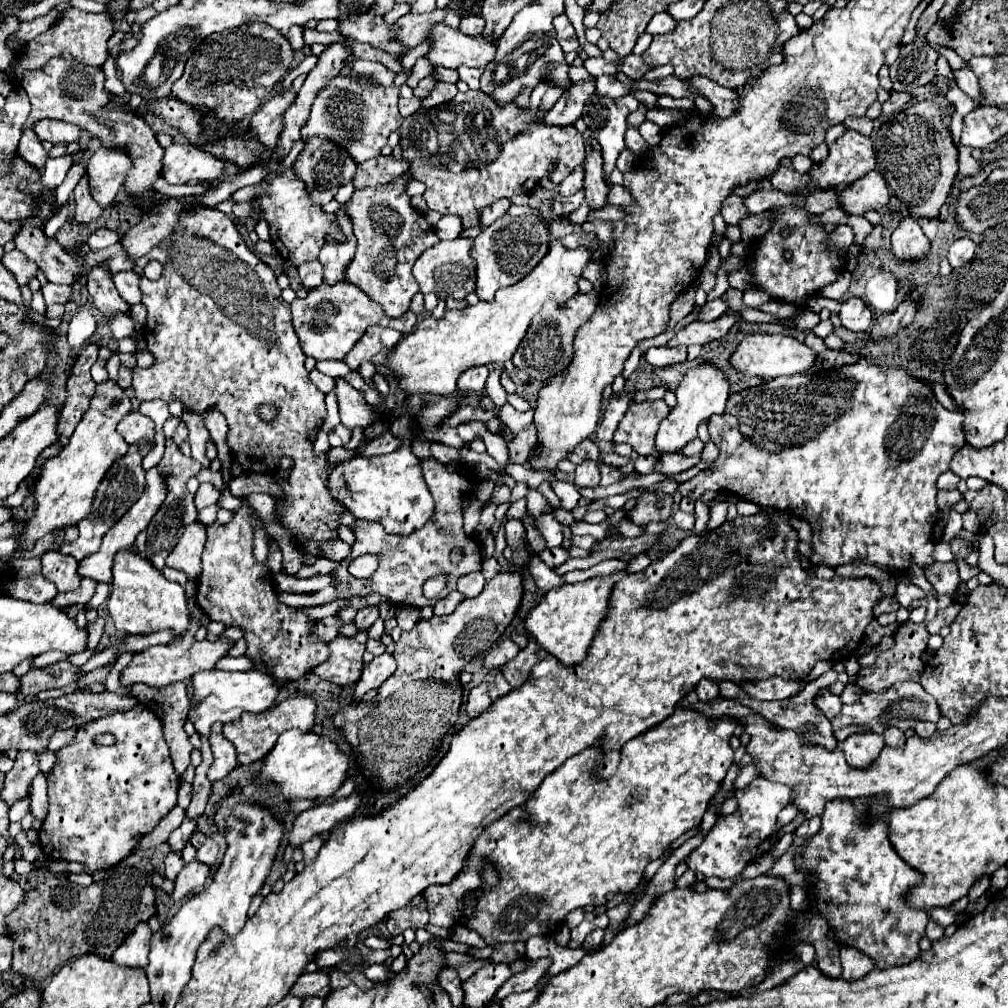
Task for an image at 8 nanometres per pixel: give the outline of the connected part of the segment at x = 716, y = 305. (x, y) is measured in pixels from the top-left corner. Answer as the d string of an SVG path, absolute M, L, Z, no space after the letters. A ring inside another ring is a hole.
M713 300L713 302L707 302L701 306L701 314L699 314L699 320L715 320L719 316L723 316L725 312L729 310L729 304L725 300Z

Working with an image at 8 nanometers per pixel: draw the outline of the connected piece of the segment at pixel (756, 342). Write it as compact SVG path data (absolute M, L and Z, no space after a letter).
M749 334L731 356L731 364L749 376L761 376L773 380L777 376L791 376L809 370L817 360L817 354L789 334Z

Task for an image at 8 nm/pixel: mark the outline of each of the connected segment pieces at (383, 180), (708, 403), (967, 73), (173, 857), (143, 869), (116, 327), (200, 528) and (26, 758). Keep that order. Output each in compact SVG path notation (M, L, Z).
M377 156L377 160L367 160L357 166L353 182L357 188L387 184L389 180L395 180L397 176L407 172L409 168L411 164L407 164L407 160L397 160L393 156Z
M705 362L705 364L699 364L699 366L691 368L683 376L683 380L679 382L679 386L675 390L677 406L669 412L669 416L659 426L659 432L657 432L657 448L659 448L659 452L663 452L663 454L679 452L685 444L689 444L693 438L697 438L697 426L701 422L705 422L713 414L725 412L729 386L731 386L729 380L725 378L725 374L715 364Z
M965 66L965 68L959 68L959 70L953 70L953 78L955 78L957 86L959 86L969 98L973 98L975 102L979 100L981 90L979 90L979 82L977 82L975 74L971 72L971 68Z
M171 852L171 854L165 858L163 866L165 866L165 878L167 878L167 880L173 880L173 878L181 872L181 868L183 868L183 860L181 860L179 854Z
M135 850L109 868L101 882L83 888L65 876L49 876L25 894L23 904L7 914L7 936L13 940L11 970L41 982L55 974L71 958L95 954L111 958L139 922L155 914L155 888L151 886L151 864Z
M117 314L117 316L113 316L113 318L109 320L109 324L111 324L113 336L115 336L117 340L121 340L121 338L131 338L131 336L135 334L135 328L133 328L133 322L131 322L129 314Z
M201 522L189 524L167 556L167 566L181 570L187 574L189 580L197 580L201 576L201 554L205 548L205 526Z
M19 752L15 766L5 774L5 782L1 788L1 798L11 806L19 798L29 794L33 778L39 774L37 754L35 752Z

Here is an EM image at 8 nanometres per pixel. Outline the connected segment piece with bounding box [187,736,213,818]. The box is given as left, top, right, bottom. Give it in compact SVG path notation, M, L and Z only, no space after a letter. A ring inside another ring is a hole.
M201 736L201 764L195 768L195 778L193 778L193 800L187 808L187 814L191 818L197 818L203 814L205 806L207 806L207 800L211 796L211 782L207 778L207 770L213 762L213 754L211 754L211 748L209 748L209 736Z

